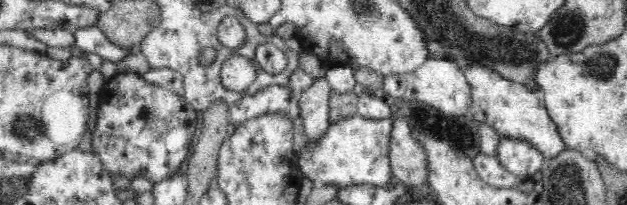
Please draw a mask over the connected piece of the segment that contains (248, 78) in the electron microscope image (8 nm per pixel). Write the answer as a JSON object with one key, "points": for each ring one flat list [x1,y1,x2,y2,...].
{"points":[[239,54,227,58,220,68,222,85,229,90,244,92,245,89,255,82,255,66,253,61]]}

